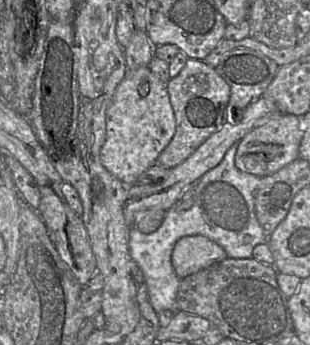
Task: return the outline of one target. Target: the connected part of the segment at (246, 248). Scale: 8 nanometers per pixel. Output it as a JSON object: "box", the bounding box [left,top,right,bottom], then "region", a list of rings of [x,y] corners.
{"box":[129,143,268,313],"region":[[[234,143],[222,161],[194,184],[196,198],[191,208],[184,211],[174,208],[167,210],[159,228],[149,234],[130,227],[129,254],[144,275],[149,302],[156,313],[178,310],[176,296],[180,278],[173,269],[171,254],[180,238],[206,236],[220,245],[229,258],[241,259],[251,258],[254,247],[268,239],[255,214],[254,194],[261,177],[242,172],[235,166],[237,149],[238,143]]]}

